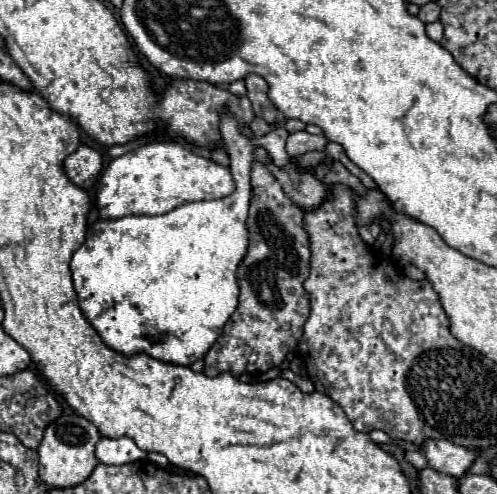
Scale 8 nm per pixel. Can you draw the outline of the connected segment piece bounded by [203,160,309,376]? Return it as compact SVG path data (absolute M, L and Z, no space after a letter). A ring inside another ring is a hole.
M255 160L251 170L253 198L249 206L247 228L251 232L251 246L239 264L237 282L241 288L239 306L229 316L221 336L205 354L205 374L217 376L231 372L241 376L245 372L267 372L279 366L287 352L297 346L301 328L309 318L309 298L303 282L309 276L309 240L303 230L301 208L283 192L269 168Z

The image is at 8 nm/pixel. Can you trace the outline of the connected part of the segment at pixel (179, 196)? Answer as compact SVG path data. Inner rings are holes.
M165 140L143 144L115 158L103 172L97 190L97 208L103 218L123 218L129 214L165 214L173 208L195 202L225 198L235 192L229 166L193 154L183 144Z

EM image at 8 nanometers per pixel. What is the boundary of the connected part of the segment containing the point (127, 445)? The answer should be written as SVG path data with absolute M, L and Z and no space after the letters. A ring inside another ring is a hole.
M101 438L95 450L101 464L129 464L133 460L143 460L147 452L143 452L131 438Z

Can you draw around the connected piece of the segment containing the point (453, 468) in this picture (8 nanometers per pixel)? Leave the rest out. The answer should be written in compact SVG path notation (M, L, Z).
M427 440L423 444L423 452L431 468L455 478L461 478L477 458L473 450L465 446L457 446L449 440Z

